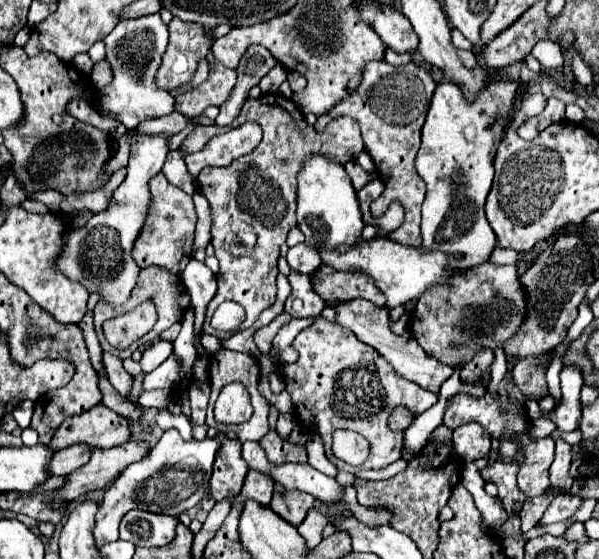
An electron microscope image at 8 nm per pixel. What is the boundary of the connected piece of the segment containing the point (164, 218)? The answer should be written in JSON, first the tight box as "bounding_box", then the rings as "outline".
{"bounding_box":[133,174,197,270],"outline":[[[157,174],[151,178],[149,190],[151,190],[151,202],[147,219],[135,240],[133,256],[139,262],[139,268],[159,266],[165,270],[179,270],[179,260],[189,256],[193,248],[193,236],[195,236],[195,224],[197,224],[193,200],[181,188],[171,186],[163,174]]]}

